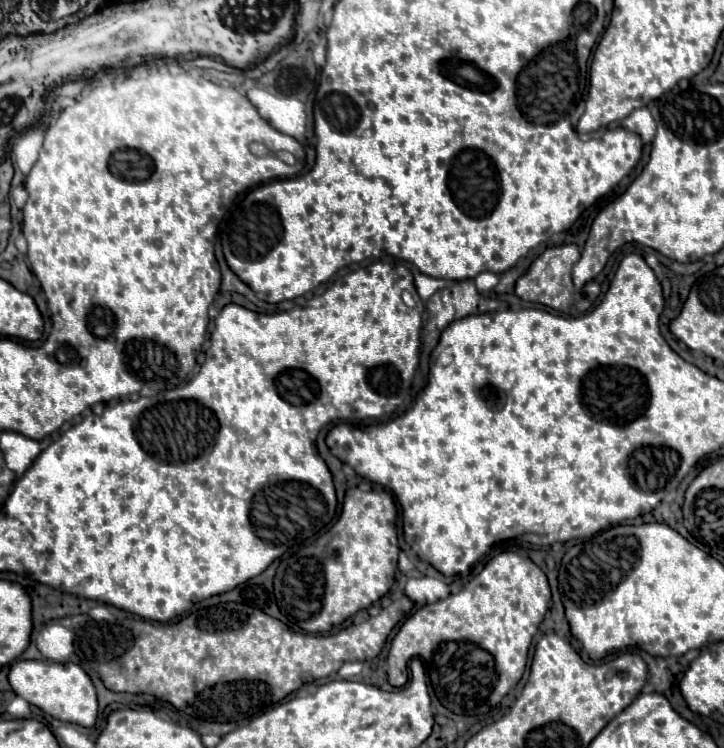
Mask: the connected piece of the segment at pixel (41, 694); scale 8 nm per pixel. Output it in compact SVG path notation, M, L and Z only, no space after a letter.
M16 661L10 667L8 683L14 693L26 699L30 705L40 707L54 719L76 723L82 727L92 727L98 715L96 691L86 675L86 671L76 663L52 663L52 661Z

